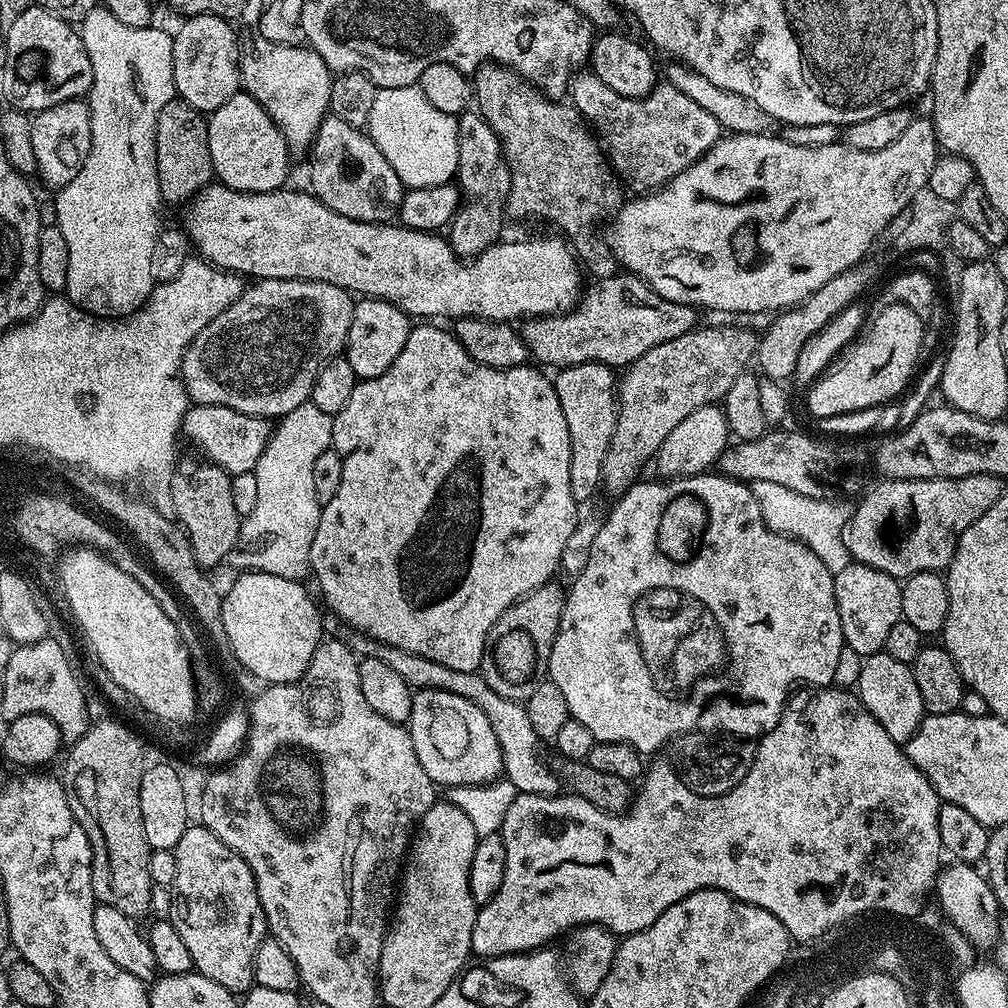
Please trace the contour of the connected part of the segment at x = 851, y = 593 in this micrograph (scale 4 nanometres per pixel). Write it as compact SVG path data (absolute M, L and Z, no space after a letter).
M857 562L848 564L846 570L835 573L832 581L847 651L857 652L857 657L860 658L884 651L890 626L902 619L901 581L882 570Z

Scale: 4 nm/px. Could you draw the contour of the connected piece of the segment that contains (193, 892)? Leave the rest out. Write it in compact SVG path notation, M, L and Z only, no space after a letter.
M190 826L178 838L174 855L176 897L170 919L190 950L193 969L234 994L247 993L254 984L254 954L268 932L250 866L203 826Z

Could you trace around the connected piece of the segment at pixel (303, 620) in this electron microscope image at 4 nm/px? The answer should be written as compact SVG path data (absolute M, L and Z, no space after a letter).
M265 572L239 573L240 577L223 593L222 622L225 623L226 637L236 655L236 664L253 672L265 685L289 684L298 679L310 666L314 650L322 643L320 636L320 612L312 596L301 581L282 578L278 574Z

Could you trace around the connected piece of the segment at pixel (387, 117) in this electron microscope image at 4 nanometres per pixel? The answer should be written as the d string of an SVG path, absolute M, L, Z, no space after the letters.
M419 87L410 88L382 88L377 91L374 106L370 110L370 118L366 131L372 141L382 150L386 162L394 166L394 174L404 183L405 189L420 187L436 187L447 184L456 175L458 166L458 134L456 133L457 117L442 114L430 102L426 102L426 94L422 94Z

